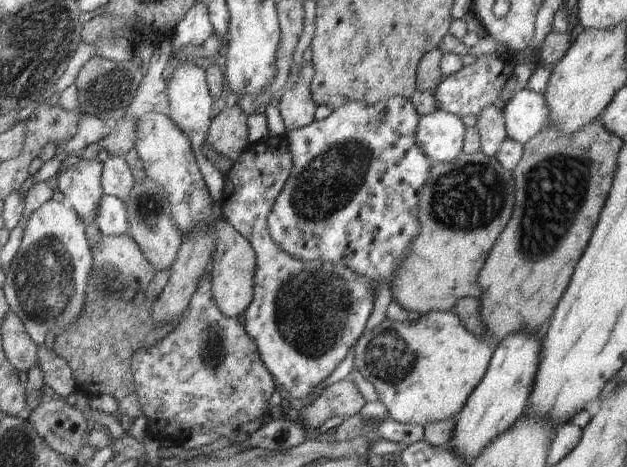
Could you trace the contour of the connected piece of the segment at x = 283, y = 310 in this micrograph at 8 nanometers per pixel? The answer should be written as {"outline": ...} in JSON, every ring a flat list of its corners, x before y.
{"outline":[[269,135,266,140,249,144,229,171,223,174,221,212,222,217,251,243,256,254,253,296,243,313,243,328,255,341,263,364,277,380,277,384,281,384,294,399,307,396,314,386,323,382,345,360,351,347,356,345,364,333,376,293,366,276,350,268,332,262,309,262,293,258,273,242,266,218,289,178,291,167,292,156,284,136]]}

